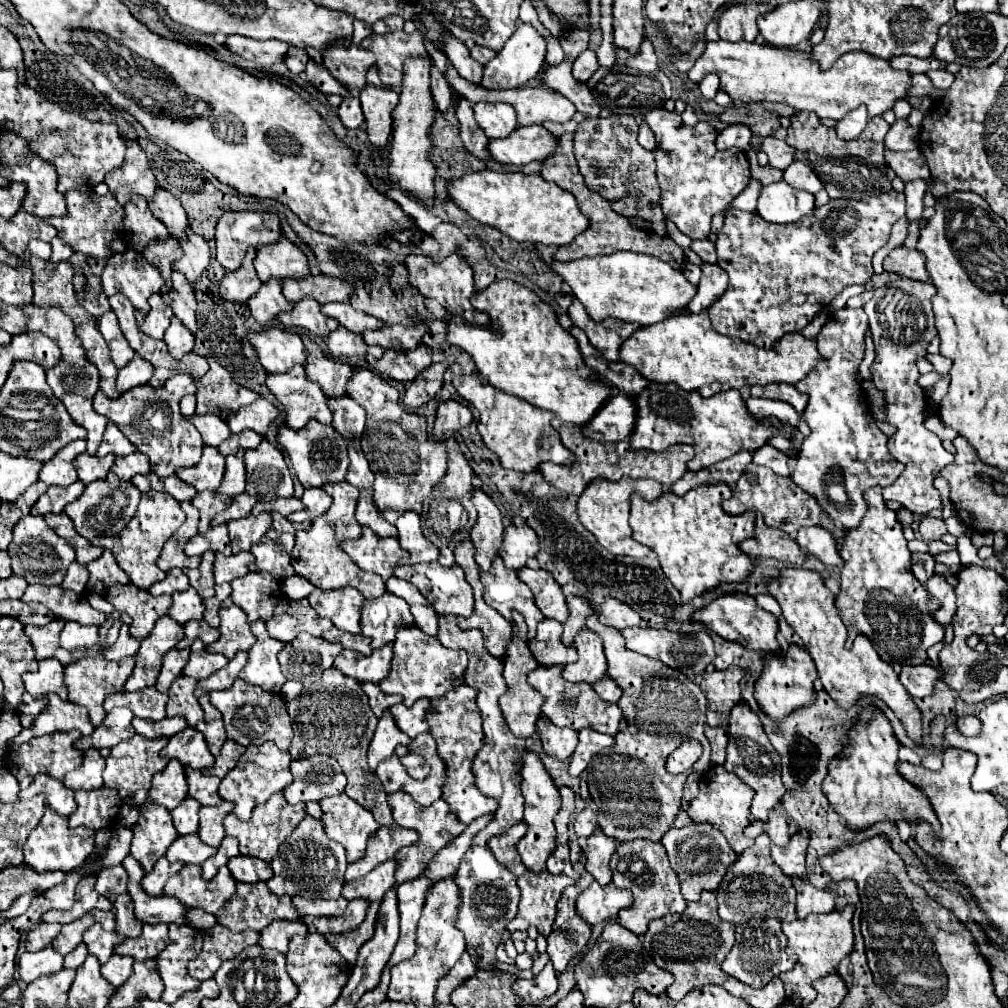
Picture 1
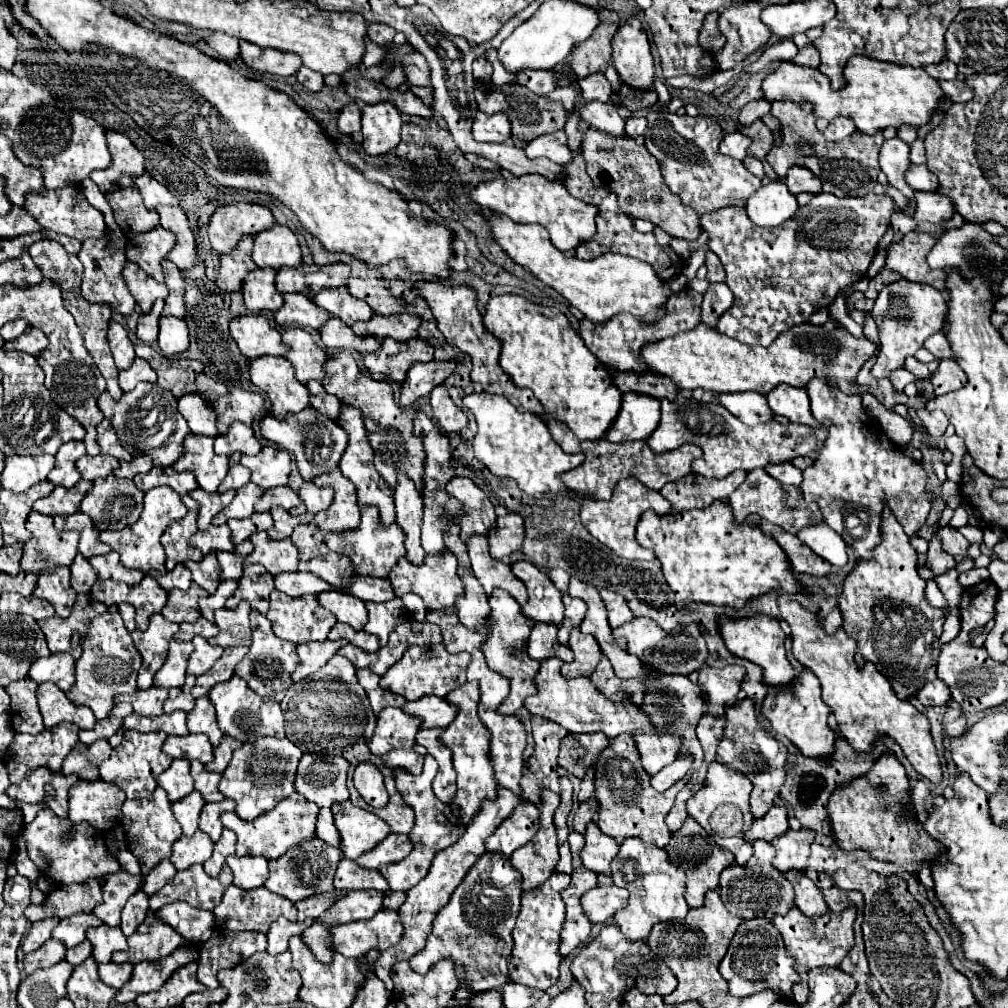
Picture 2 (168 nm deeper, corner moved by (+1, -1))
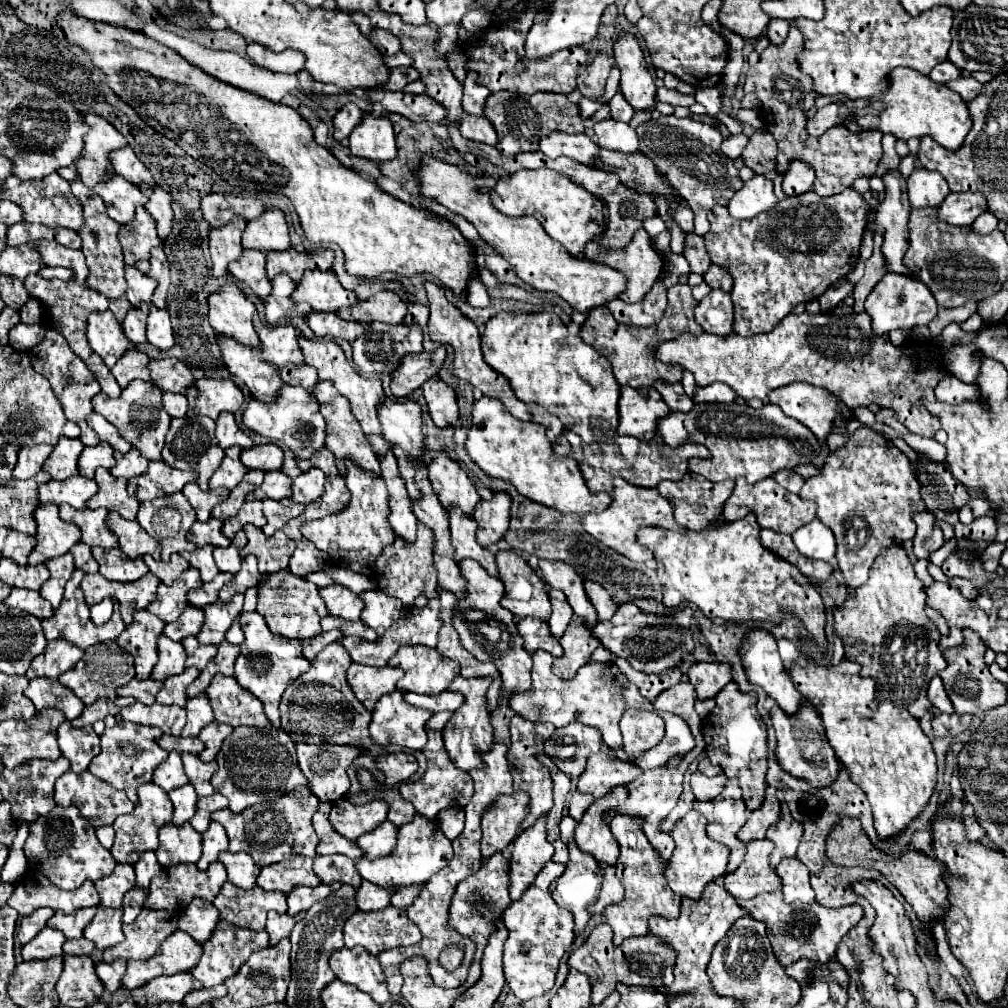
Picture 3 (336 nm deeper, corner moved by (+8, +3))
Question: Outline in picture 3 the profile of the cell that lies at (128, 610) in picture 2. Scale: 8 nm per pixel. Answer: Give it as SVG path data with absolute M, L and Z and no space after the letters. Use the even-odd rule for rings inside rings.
M75 571L75 573L73 573L73 577L69 579L69 583L65 585L63 603L59 605L59 609L55 609L55 613L53 613L49 619L43 619L43 621L41 621L41 625L43 625L43 633L45 633L47 641L65 639L65 641L73 643L73 645L79 647L79 649L87 649L87 647L91 647L91 645L95 645L95 643L99 643L99 641L116 639L125 629L126 624L121 618L119 603L114 598L114 609L110 621L101 625L101 627L97 627L97 625L89 619L89 605L85 603L83 591L81 591L81 587L79 587L83 575L85 575L85 573L81 573L81 571Z

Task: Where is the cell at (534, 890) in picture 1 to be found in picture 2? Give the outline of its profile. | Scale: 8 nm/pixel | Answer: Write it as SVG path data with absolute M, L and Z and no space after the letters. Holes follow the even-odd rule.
M554 873L546 883L534 891L522 893L522 907L514 929L514 951L508 961L508 975L514 983L546 991L558 979L558 967L562 963L560 955L560 931L564 927L564 901L560 891L570 885L570 877L564 873Z

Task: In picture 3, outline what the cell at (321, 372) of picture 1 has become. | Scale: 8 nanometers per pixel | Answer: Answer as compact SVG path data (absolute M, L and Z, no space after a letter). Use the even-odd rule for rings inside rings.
M255 315L253 319L257 335L263 343L263 359L267 363L273 363L277 367L285 365L285 363L293 363L293 365L305 365L305 357L303 351L299 347L299 337L295 327L291 325L279 325L279 327L271 327L271 325L263 325L259 321L259 317Z

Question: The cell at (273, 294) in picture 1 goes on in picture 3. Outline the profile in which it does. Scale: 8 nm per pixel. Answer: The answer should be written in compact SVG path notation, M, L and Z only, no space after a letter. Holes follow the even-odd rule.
M243 251L241 259L229 265L231 275L245 283L259 299L267 299L271 291L271 281L265 273L265 255L261 251Z

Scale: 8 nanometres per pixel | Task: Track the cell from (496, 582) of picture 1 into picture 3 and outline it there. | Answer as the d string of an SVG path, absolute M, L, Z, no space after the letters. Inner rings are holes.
M449 509L449 521L451 521L451 541L453 547L457 549L455 559L475 559L481 563L481 567L485 571L489 571L489 575L497 577L497 565L495 565L495 555L489 553L487 549L483 549L477 539L475 539L475 531L477 531L477 521L473 517L463 515L457 509Z

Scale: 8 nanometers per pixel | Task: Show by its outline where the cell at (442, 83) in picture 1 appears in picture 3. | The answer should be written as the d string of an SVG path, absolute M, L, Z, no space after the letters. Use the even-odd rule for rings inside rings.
M375 29L373 35L369 35L369 39L373 39L373 45L381 51L381 55L389 57L401 51L401 43L397 37L393 37L389 31L385 29Z

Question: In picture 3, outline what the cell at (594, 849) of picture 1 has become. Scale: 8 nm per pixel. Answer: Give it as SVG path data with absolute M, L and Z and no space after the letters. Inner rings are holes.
M617 787L609 795L595 799L587 807L583 819L575 827L575 841L577 841L579 849L593 855L599 863L615 865L615 861L619 857L619 845L617 845L615 837L611 835L609 827L601 821L601 813L609 807L621 805L625 797L627 797L627 791L623 787Z

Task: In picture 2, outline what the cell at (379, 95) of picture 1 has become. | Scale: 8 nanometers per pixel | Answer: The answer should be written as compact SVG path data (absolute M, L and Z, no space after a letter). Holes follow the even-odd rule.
M392 103L366 105L362 111L362 151L384 155L400 143L400 111Z

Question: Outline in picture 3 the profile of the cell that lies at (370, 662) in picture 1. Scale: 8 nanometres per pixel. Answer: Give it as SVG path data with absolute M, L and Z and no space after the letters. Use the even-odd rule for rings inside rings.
M429 599L429 603L423 609L405 609L405 613L401 615L401 619L397 623L393 623L383 637L379 637L375 643L363 641L359 637L343 637L339 639L339 643L345 647L345 651L351 655L351 659L355 663L361 665L377 665L377 667L385 667L387 661L405 645L427 645L427 647L435 647L437 645L437 635L441 629L441 605L439 599Z

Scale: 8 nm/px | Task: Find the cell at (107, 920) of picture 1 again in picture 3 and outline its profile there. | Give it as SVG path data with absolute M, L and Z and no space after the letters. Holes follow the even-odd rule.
M117 863L115 871L107 875L105 879L99 879L95 883L97 893L101 895L101 907L111 907L111 909L121 909L123 895L133 889L135 885L135 871L133 865L129 863Z

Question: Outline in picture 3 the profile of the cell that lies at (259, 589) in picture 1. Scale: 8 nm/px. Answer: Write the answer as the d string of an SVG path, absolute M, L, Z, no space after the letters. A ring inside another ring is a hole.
M247 555L243 559L243 565L239 569L239 573L235 575L233 583L237 587L239 593L245 593L249 587L257 587L259 585L259 571L257 571L257 559L253 559L253 555Z

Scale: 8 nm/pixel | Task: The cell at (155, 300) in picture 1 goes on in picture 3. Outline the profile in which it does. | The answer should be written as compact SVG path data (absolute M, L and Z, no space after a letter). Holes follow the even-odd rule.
M143 303L141 307L133 307L125 319L123 319L123 331L125 331L125 337L131 341L131 343L145 343L147 341L147 335L145 335L145 321L147 321L147 313L149 313L149 305Z

